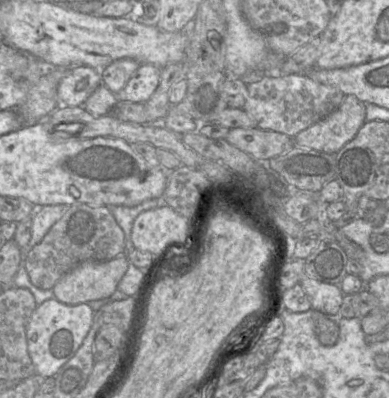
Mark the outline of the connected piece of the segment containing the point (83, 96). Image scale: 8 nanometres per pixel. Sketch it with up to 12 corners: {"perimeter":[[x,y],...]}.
{"perimeter":[[67,68],[58,85],[61,106],[83,106],[102,84],[100,70]]}

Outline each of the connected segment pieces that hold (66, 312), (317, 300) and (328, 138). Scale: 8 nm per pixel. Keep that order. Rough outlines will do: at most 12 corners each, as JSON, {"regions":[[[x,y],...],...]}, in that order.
{"regions":[[[51,298],[26,326],[36,374],[55,376],[83,343],[94,310]],[[304,275],[300,285],[312,309],[338,314],[344,297],[338,285]],[[365,103],[340,106],[294,137],[295,145],[336,154],[365,122]]]}

